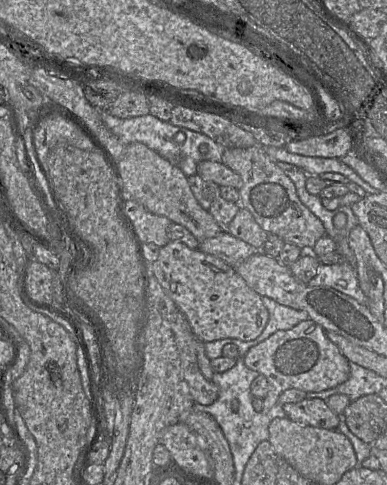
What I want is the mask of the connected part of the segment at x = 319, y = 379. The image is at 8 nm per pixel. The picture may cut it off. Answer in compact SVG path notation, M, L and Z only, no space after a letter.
M310 318L298 323L292 329L276 331L263 342L251 347L243 360L249 369L264 375L268 380L269 392L263 399L262 412L268 412L278 403L280 394L287 389L297 388L305 392L320 392L342 384L350 376L349 360L328 339L325 330Z

